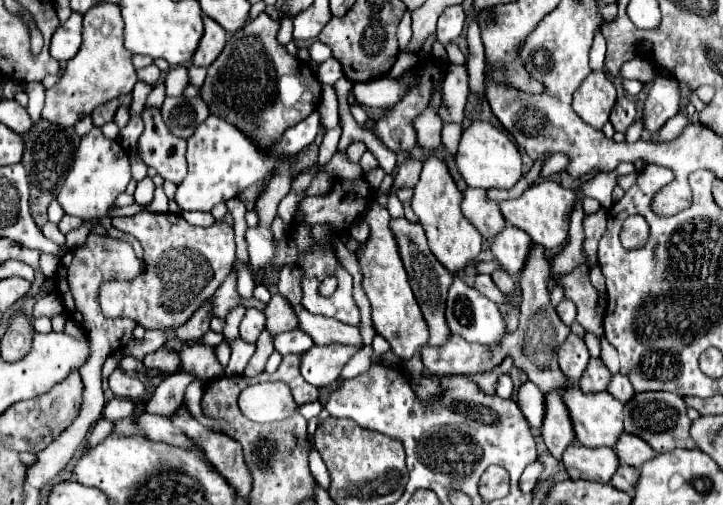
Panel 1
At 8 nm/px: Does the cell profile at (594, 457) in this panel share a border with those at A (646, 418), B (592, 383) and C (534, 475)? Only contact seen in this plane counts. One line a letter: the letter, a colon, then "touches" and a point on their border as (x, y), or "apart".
A: apart
B: apart
C: apart

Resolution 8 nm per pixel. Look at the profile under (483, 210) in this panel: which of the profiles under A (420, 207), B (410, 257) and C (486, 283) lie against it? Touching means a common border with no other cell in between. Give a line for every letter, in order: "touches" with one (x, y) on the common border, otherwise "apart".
A: touches (469, 219)
B: apart
C: apart

